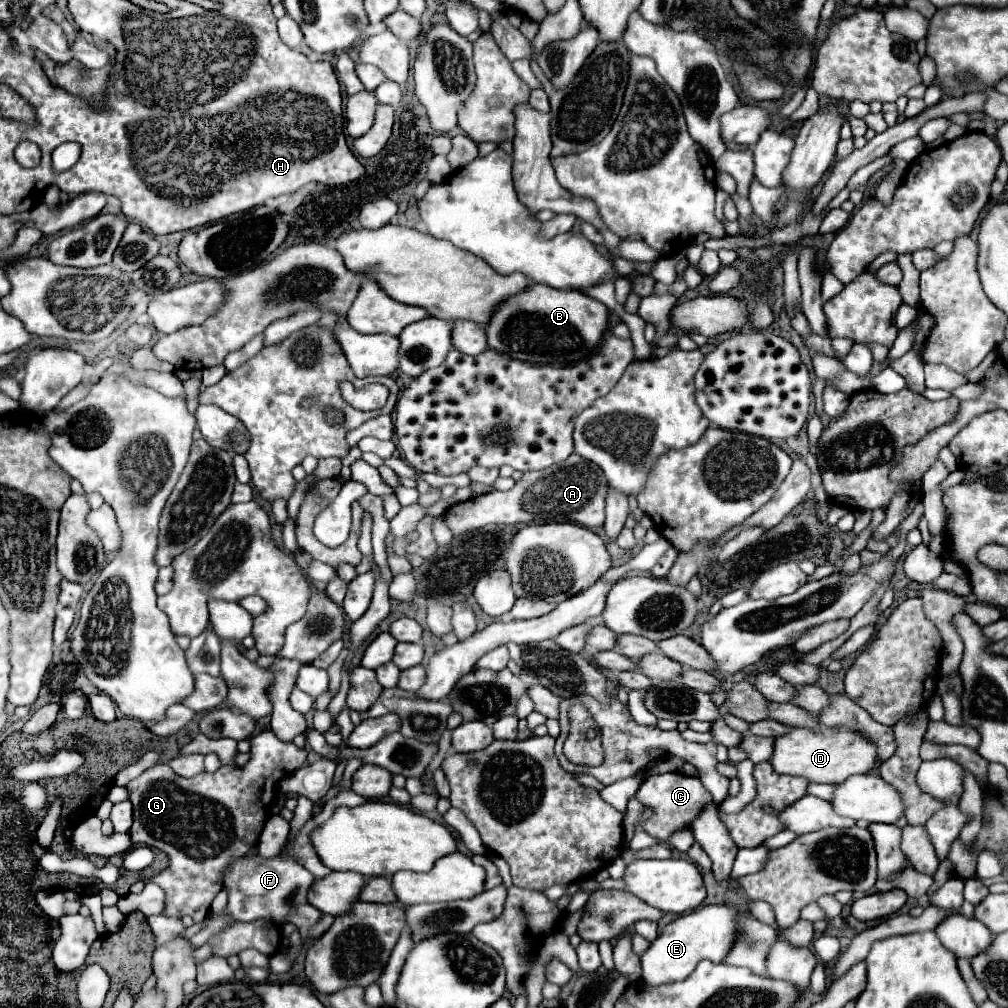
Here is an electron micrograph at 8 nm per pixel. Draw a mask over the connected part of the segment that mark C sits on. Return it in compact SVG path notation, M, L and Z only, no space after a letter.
M680 772L660 774L660 776L646 776L642 786L636 792L636 798L644 804L654 808L654 816L644 824L644 830L660 840L666 840L670 834L674 834L678 828L686 828L692 824L692 818L708 804L712 802L712 794L702 786L700 778L686 776Z

